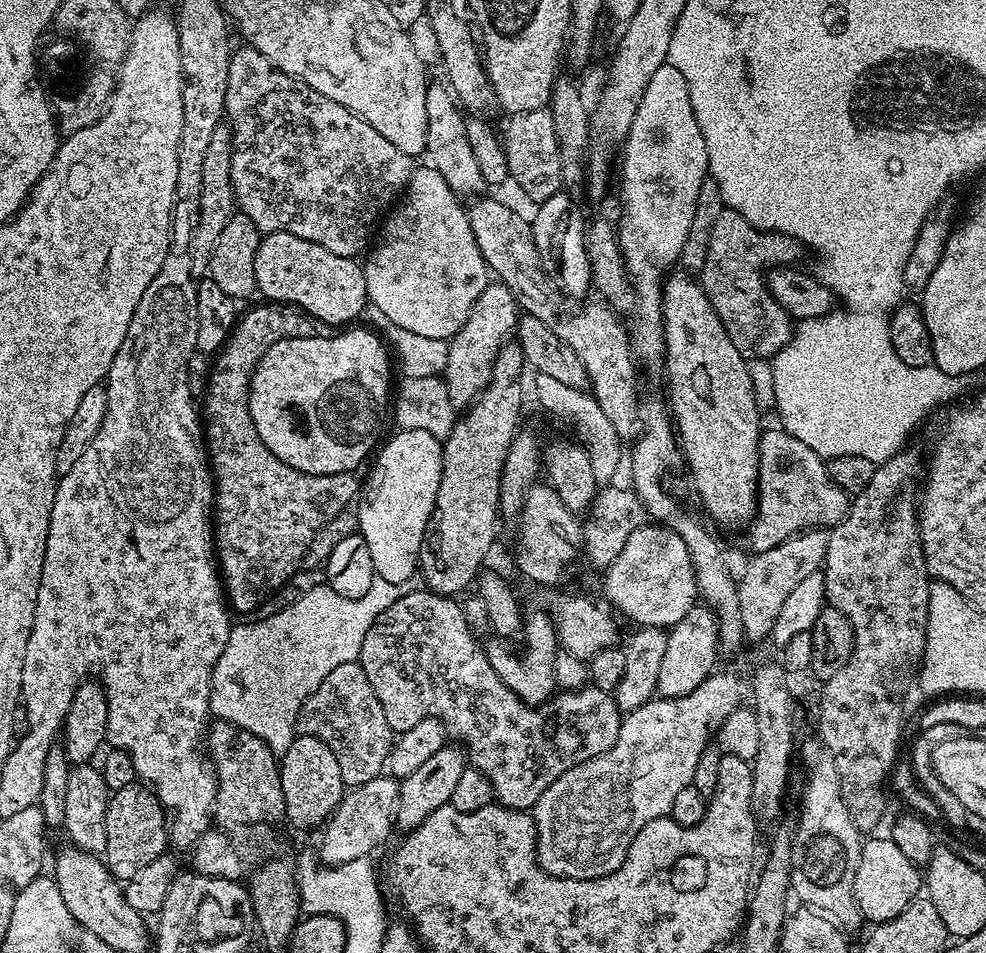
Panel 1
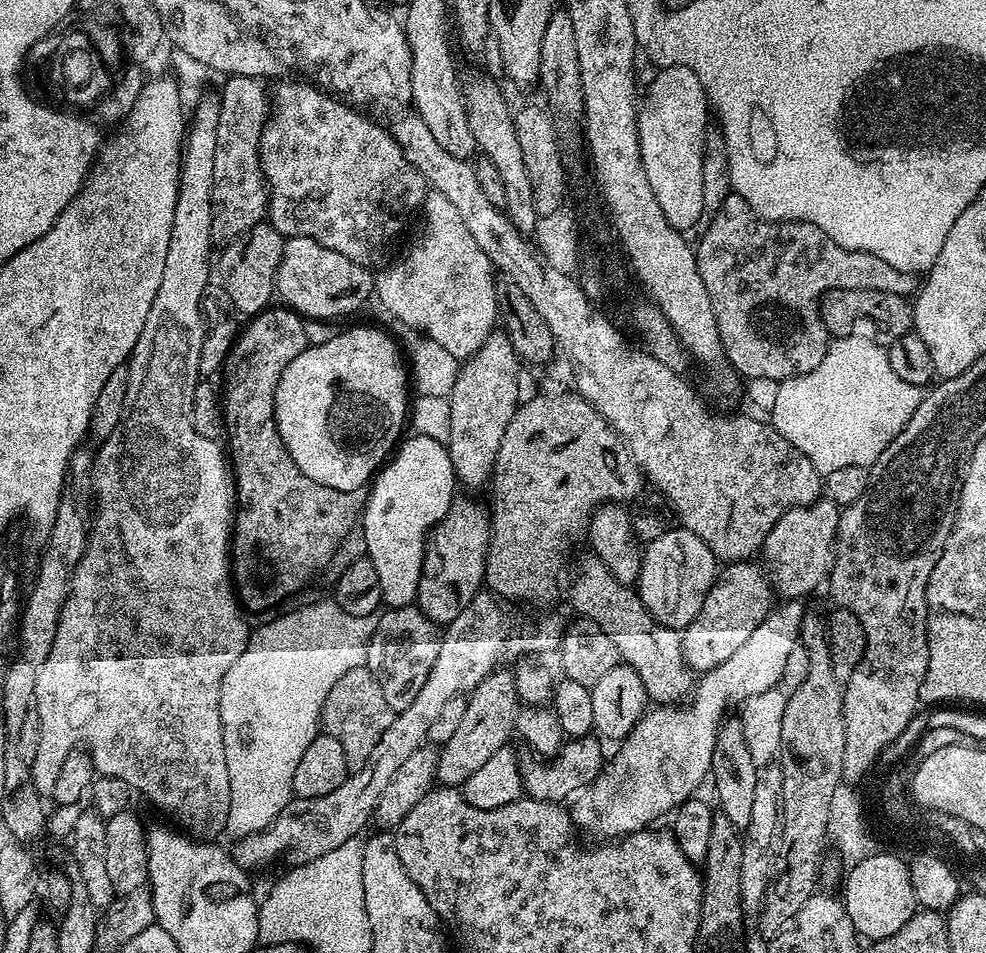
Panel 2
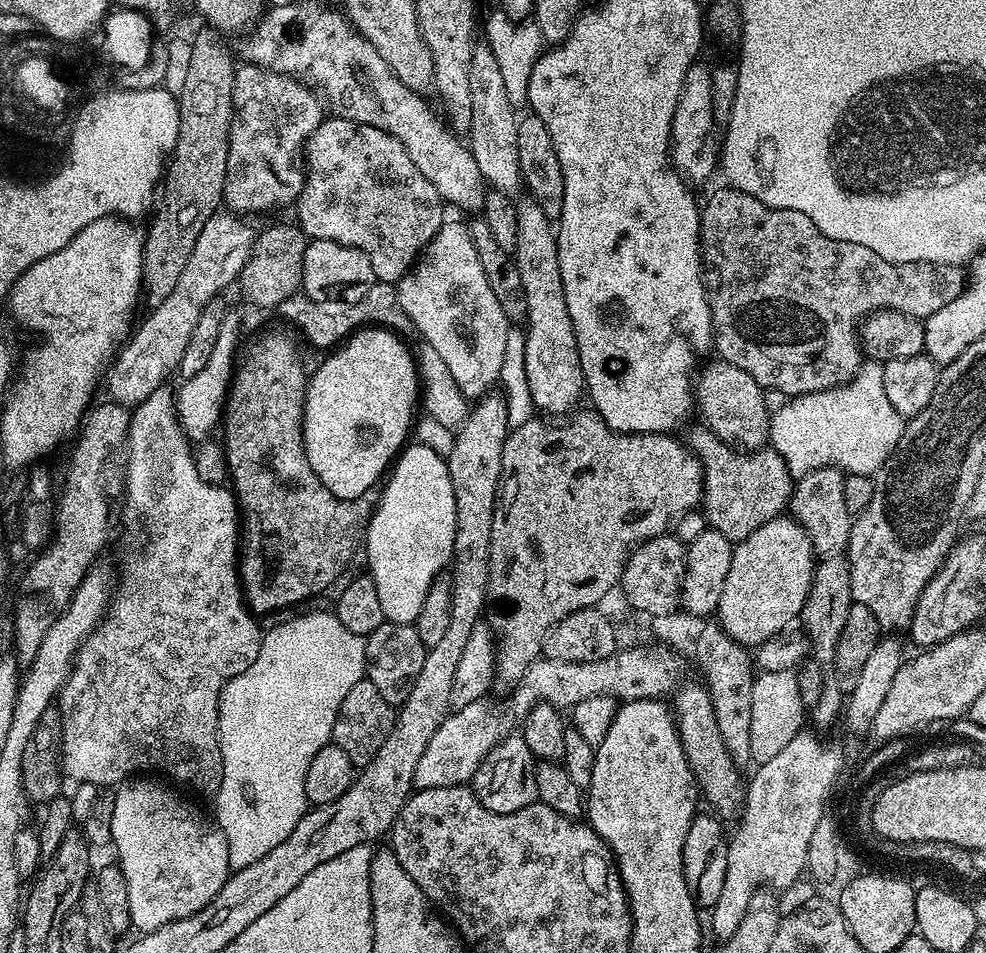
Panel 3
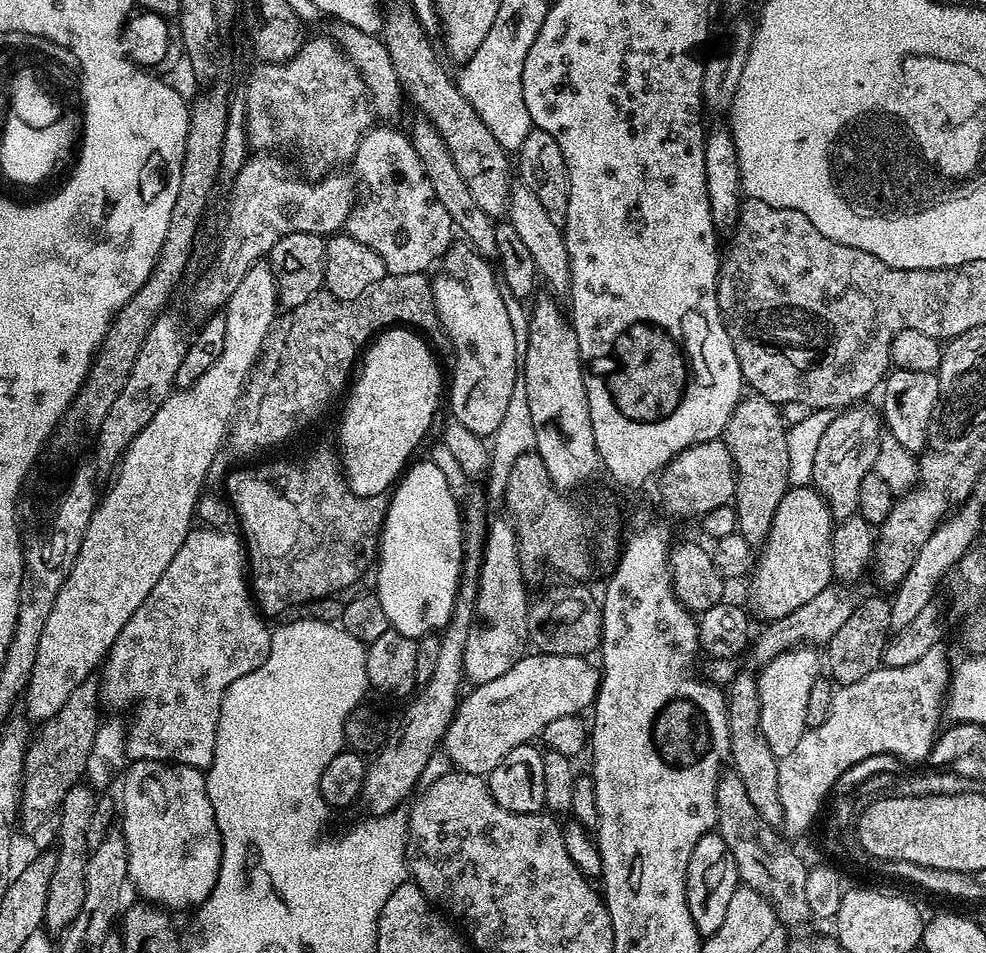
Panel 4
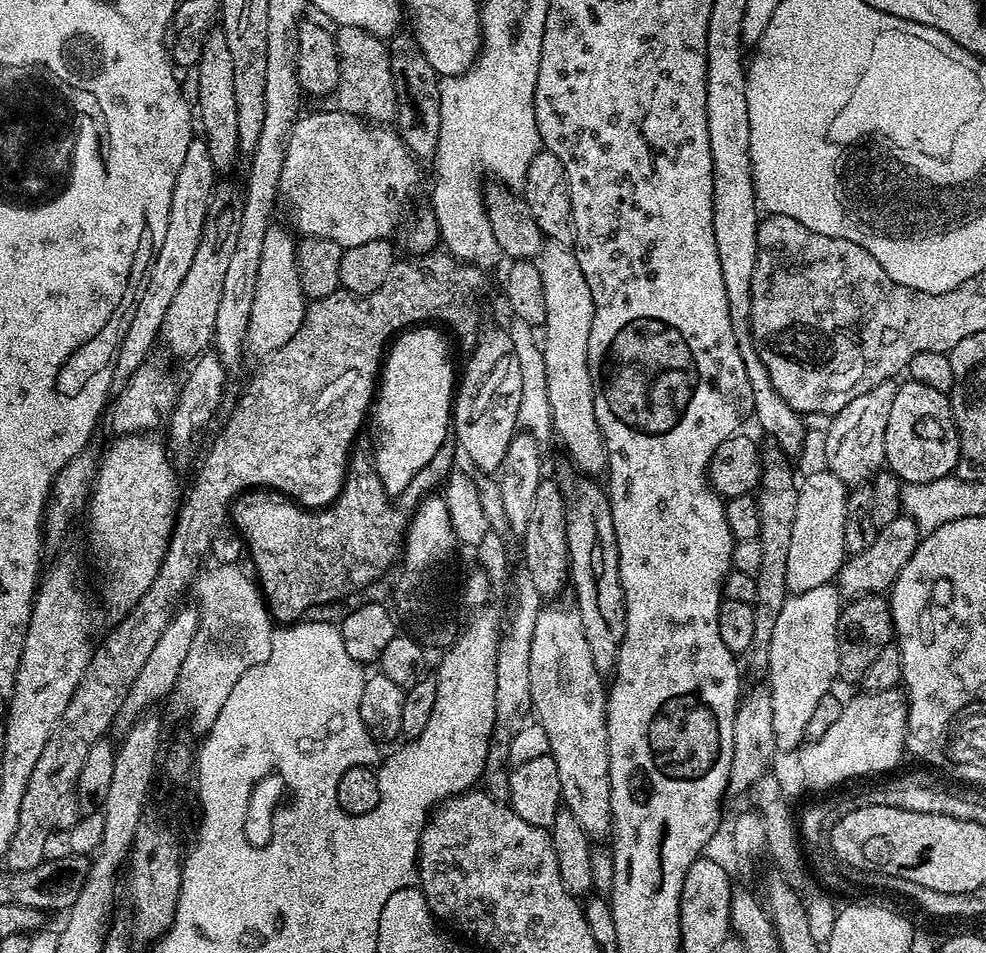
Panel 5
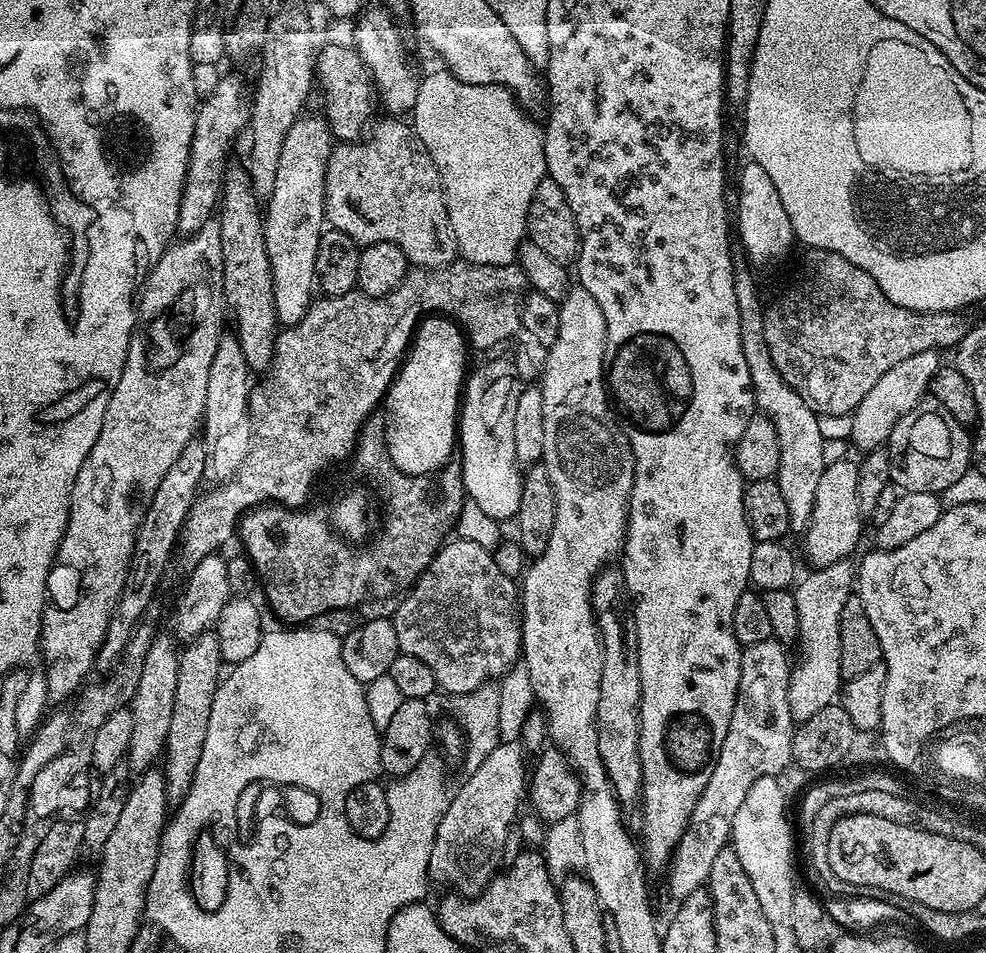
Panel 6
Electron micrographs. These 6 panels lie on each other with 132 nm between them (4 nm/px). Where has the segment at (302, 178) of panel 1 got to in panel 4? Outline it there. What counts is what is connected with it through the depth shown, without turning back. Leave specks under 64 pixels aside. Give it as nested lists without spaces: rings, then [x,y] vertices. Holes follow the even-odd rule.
[[[373,126],[362,138],[350,164],[356,167],[355,175],[358,180],[360,175],[359,183],[368,187],[368,193],[353,204],[343,231],[358,238],[362,246],[370,246],[382,258],[389,276],[427,273],[435,260],[443,261],[445,252],[454,244],[454,225],[442,202],[438,202],[438,194],[434,194],[411,139],[396,126]]]

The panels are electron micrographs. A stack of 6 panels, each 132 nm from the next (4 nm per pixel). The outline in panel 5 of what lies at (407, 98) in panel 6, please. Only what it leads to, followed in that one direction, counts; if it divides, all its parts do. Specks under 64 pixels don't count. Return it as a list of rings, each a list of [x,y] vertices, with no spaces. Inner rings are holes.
[[[339,26],[334,35],[340,55],[340,77],[334,93],[335,107],[373,124],[391,125],[396,119],[398,98],[394,90],[394,74],[390,74],[387,43],[358,26]]]

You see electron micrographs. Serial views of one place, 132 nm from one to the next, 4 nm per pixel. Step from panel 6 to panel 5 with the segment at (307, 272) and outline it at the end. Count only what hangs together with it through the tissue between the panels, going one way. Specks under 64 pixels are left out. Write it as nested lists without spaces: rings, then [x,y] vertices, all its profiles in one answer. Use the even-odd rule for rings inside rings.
[[[269,226],[262,241],[262,260],[258,262],[258,280],[254,282],[254,300],[248,319],[246,348],[259,358],[267,358],[277,352],[298,330],[304,321],[306,297],[298,278],[296,265],[297,237],[287,227]]]

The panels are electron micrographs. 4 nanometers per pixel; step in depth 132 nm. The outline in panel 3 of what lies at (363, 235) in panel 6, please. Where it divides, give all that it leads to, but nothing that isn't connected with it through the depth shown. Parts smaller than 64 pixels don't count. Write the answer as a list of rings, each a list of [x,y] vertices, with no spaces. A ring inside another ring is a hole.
[[[221,210],[212,215],[206,226],[202,226],[202,234],[198,234],[198,242],[194,242],[194,250],[190,253],[190,262],[186,262],[186,270],[182,270],[170,298],[147,313],[149,316],[141,322],[140,329],[138,324],[111,361],[106,372],[111,403],[125,406],[141,404],[165,383],[164,376],[177,369],[182,362],[182,354],[186,354],[186,342],[190,342],[194,326],[198,326],[202,310],[221,295],[223,288],[237,283],[250,258],[252,243],[258,232],[244,220],[247,219],[243,215]]]

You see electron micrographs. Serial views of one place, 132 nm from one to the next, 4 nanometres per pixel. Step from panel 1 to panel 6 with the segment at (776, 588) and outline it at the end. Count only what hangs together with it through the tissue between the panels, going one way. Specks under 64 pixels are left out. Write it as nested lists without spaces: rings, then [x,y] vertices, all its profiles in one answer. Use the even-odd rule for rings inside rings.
[[[935,348],[922,350],[922,354],[913,354],[911,358],[898,362],[898,366],[886,370],[886,374],[882,374],[882,378],[874,382],[870,394],[866,394],[866,398],[862,398],[855,412],[851,413],[850,444],[860,448],[861,453],[873,452],[876,448],[885,447],[897,422],[929,395],[932,380],[937,370],[942,367],[940,356],[941,353]]]

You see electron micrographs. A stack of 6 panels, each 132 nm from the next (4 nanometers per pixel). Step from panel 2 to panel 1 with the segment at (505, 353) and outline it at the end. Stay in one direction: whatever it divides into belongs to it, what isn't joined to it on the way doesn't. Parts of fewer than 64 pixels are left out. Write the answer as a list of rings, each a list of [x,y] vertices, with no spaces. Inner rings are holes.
[[[490,282],[482,294],[478,294],[478,302],[470,310],[470,318],[448,341],[449,354],[446,357],[446,370],[442,379],[450,394],[450,402],[458,410],[467,410],[476,403],[478,397],[486,390],[498,354],[505,344],[513,339],[518,323],[516,312],[518,297],[505,284]]]

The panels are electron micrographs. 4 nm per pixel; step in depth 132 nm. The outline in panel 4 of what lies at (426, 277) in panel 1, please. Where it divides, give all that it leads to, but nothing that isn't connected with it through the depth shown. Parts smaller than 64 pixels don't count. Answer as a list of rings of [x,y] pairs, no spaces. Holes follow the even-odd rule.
[[[453,246],[444,254],[441,270],[431,277],[432,297],[446,340],[456,347],[456,369],[452,372],[451,415],[478,437],[491,438],[502,426],[502,414],[510,403],[510,394],[518,383],[518,357],[514,346],[514,330],[510,327],[510,314],[506,314],[506,302],[502,302],[501,285],[493,265],[471,247]]]

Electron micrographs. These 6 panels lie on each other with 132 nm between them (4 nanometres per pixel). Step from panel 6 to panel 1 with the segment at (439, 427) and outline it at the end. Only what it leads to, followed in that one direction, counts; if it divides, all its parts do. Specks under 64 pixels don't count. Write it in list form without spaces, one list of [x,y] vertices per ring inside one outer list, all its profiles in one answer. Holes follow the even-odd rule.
[[[356,327],[341,330],[334,338],[313,335],[282,338],[266,350],[252,371],[246,399],[254,430],[258,430],[258,438],[264,447],[286,466],[294,466],[294,470],[315,476],[355,472],[381,443],[380,427],[384,424],[384,415],[390,412],[390,352],[375,331]]]

